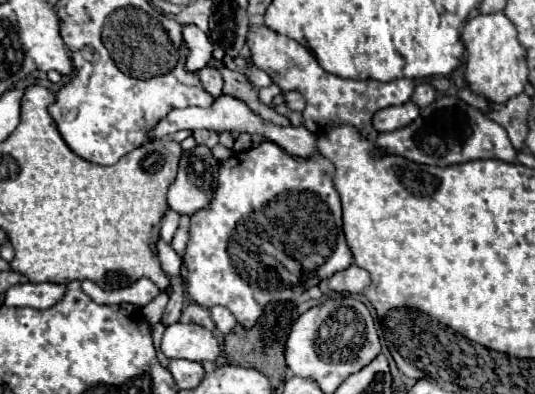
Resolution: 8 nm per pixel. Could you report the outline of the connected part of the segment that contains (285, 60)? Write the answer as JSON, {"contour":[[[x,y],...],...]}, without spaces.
{"contour":[[[265,26],[249,28],[247,48],[251,52],[253,64],[259,70],[267,72],[271,76],[271,80],[283,92],[297,90],[303,94],[303,98],[307,102],[307,108],[303,110],[305,128],[309,132],[313,132],[315,136],[321,136],[337,126],[349,124],[363,138],[367,138],[369,132],[373,130],[373,126],[371,126],[373,114],[387,106],[405,104],[415,90],[415,82],[407,80],[407,78],[391,80],[391,82],[377,82],[377,80],[345,80],[339,76],[331,76],[319,66],[317,58],[307,48],[303,48],[299,42],[295,42],[283,34],[277,34]]]}

